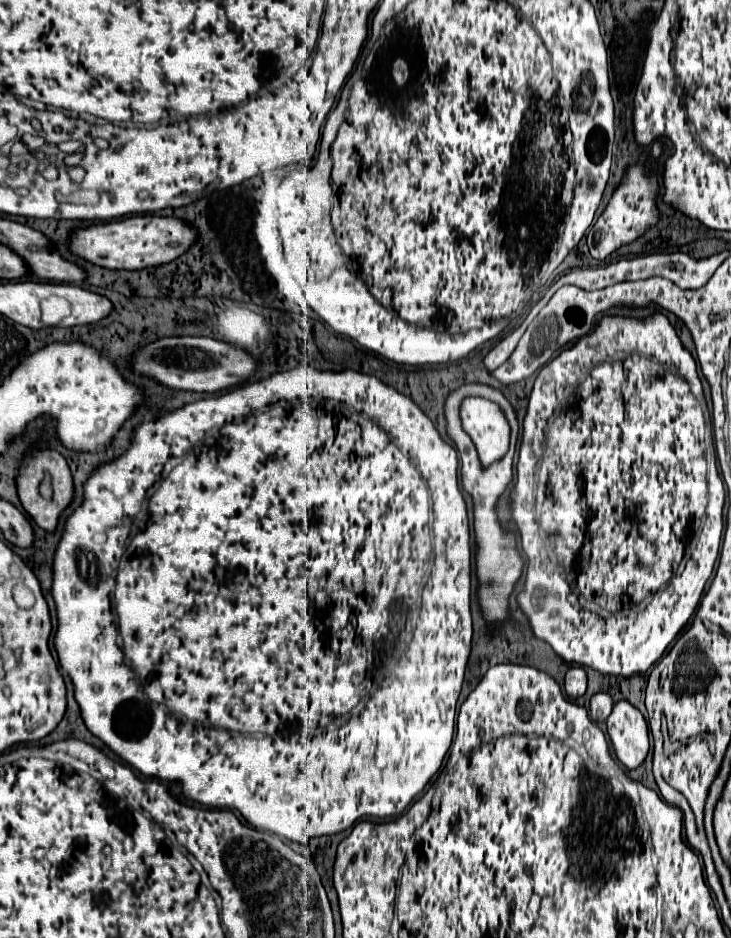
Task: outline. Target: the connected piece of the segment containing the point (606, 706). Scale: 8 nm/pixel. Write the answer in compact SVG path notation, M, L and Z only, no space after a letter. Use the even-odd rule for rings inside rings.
M598 692L592 696L590 700L590 716L594 722L604 722L610 712L612 712L612 706L614 706L614 700L610 694L606 692Z

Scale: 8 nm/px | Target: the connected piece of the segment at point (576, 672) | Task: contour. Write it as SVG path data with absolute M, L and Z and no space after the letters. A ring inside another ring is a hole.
M570 668L564 678L564 690L570 698L578 698L586 692L586 670L584 668Z

